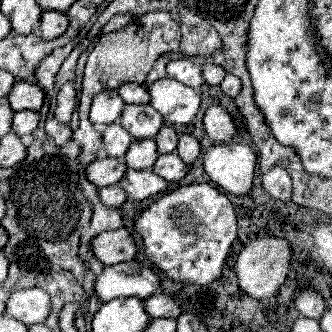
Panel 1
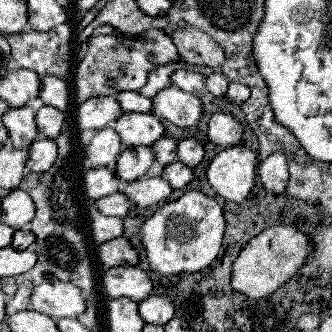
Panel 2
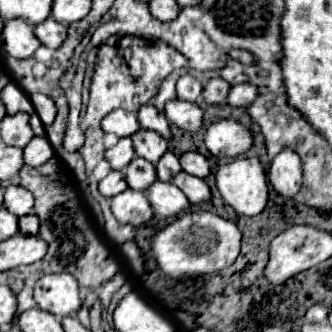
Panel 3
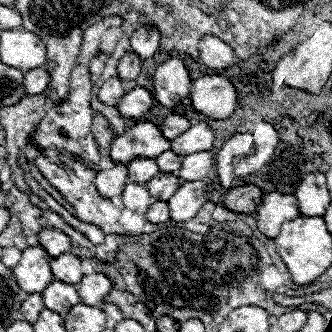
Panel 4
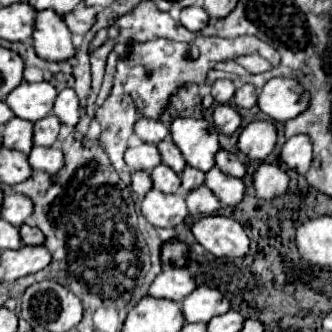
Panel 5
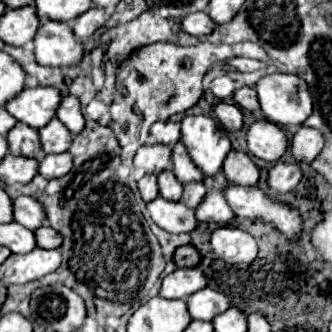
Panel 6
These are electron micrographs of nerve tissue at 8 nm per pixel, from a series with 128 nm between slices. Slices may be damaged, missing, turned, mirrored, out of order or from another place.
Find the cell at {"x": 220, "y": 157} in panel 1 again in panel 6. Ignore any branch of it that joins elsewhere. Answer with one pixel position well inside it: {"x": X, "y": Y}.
{"x": 282, "y": 178}

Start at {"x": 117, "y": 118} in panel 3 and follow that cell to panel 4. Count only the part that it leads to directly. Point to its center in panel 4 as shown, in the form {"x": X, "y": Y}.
{"x": 110, "y": 183}

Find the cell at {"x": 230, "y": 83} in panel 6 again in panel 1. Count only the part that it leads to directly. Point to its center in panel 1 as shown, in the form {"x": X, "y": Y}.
{"x": 182, "y": 70}

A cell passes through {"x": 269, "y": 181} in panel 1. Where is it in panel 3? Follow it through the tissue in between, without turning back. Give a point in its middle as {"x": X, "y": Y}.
{"x": 285, "y": 175}

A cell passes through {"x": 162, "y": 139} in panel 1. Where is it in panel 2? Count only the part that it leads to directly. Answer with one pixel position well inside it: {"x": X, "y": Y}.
{"x": 166, "y": 150}

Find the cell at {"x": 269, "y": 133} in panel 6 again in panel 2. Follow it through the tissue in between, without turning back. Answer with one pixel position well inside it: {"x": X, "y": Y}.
{"x": 223, "y": 130}

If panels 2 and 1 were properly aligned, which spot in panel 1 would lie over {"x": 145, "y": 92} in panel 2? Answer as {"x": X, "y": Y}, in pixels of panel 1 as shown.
{"x": 157, "y": 91}

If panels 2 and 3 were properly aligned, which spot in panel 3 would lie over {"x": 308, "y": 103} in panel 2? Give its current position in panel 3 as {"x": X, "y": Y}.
{"x": 315, "y": 101}

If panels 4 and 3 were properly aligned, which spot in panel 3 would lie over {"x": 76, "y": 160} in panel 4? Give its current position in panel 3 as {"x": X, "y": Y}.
{"x": 131, "y": 91}

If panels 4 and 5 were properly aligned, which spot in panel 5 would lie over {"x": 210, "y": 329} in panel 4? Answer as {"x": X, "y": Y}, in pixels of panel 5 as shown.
{"x": 37, "y": 274}

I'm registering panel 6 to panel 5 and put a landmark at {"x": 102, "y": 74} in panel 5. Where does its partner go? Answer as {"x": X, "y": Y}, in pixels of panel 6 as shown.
{"x": 104, "y": 75}

